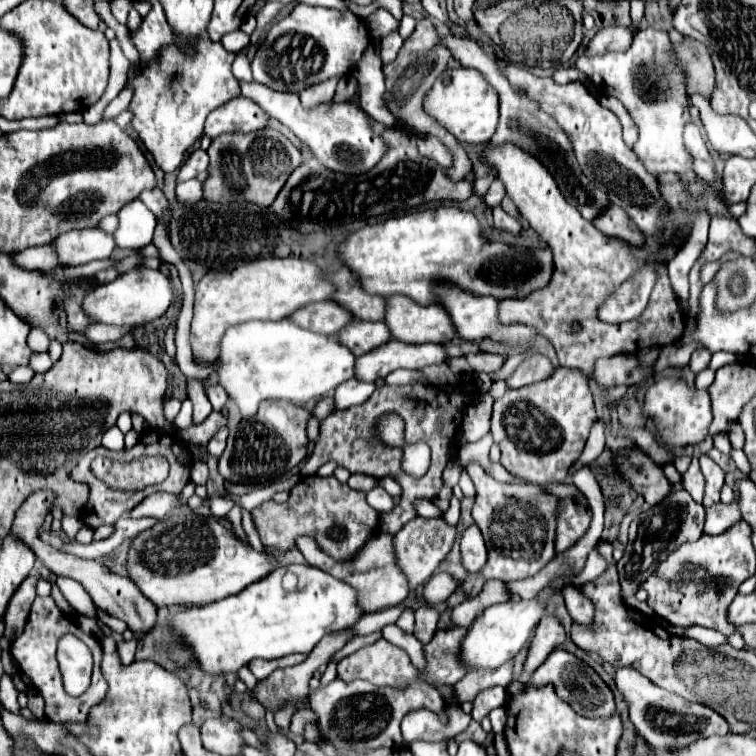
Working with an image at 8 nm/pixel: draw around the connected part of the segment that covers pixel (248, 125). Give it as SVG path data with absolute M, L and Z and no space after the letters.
M238 96L208 116L204 134L208 134L210 138L216 138L224 132L246 134L246 132L266 128L268 118L270 116L256 102L252 102L250 98Z

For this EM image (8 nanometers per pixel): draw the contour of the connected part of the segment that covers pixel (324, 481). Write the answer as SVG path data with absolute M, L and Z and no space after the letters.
M306 476L292 490L284 504L274 500L264 502L252 510L252 520L258 536L266 548L288 552L296 548L298 536L310 536L334 560L348 560L362 548L362 544L378 530L378 512L368 506L366 494L340 484L334 476Z

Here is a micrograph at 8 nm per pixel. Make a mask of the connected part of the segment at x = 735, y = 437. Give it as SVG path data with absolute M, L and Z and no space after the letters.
M730 422L728 430L730 430L730 432L728 432L728 438L730 438L732 446L734 446L734 448L742 448L742 446L744 446L744 434L742 434L740 424L738 424L738 422Z

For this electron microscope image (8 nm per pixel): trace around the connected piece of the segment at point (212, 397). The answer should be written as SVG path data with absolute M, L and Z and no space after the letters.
M218 384L212 386L212 388L208 388L208 390L206 390L206 396L208 396L208 400L212 402L212 406L214 406L216 412L222 412L222 410L224 410L224 406L226 406L226 402L228 402L228 396L226 396L226 392L224 392Z

